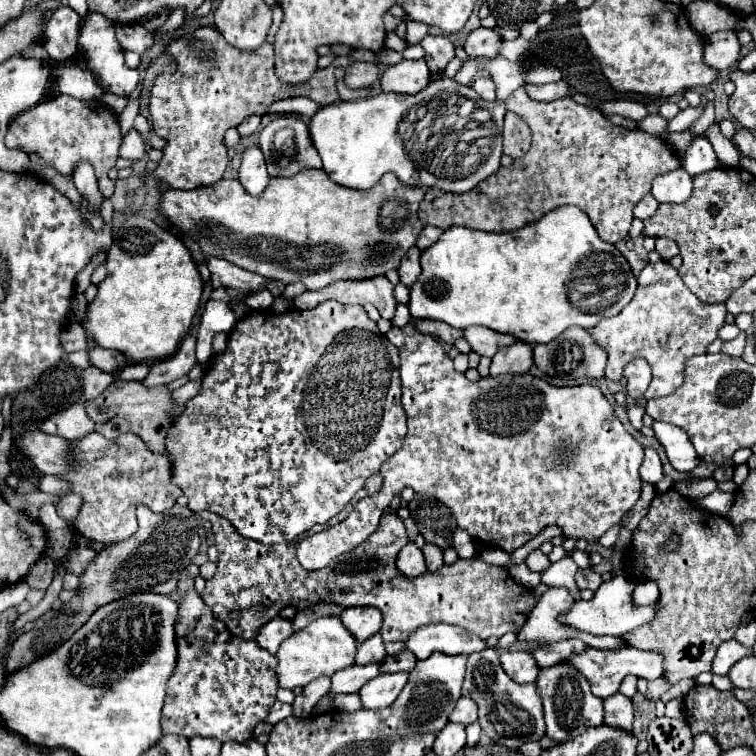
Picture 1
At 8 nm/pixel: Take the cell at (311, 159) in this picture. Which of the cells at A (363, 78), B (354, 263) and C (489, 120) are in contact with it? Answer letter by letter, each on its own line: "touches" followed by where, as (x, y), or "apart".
A: apart
B: touches (296, 172)
C: touches (315, 146)

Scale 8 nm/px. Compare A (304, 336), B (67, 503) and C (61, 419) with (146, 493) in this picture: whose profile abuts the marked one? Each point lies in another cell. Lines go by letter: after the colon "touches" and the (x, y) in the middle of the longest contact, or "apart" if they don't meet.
A: touches (172, 474)
B: touches (80, 507)
C: touches (84, 436)

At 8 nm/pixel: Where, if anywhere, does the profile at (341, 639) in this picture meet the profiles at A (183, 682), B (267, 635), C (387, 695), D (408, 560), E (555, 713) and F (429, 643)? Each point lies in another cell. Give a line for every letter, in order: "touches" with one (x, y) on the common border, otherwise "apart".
A: touches (275, 670)
B: touches (283, 641)
C: apart
D: apart
E: apart
F: apart

